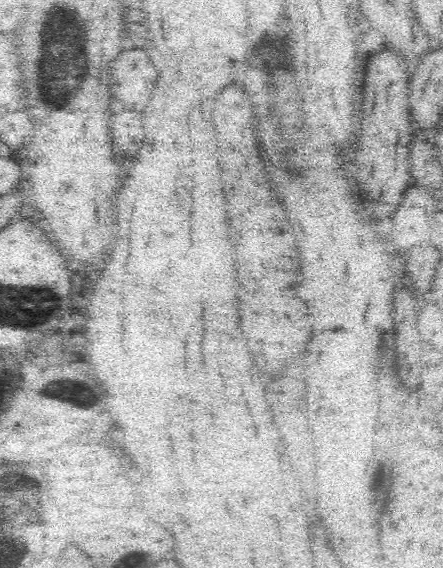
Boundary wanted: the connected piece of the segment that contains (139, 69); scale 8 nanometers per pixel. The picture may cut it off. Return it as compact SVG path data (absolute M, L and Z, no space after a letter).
M123 46L122 51L111 61L110 65L112 93L126 107L144 109L144 101L148 101L152 93L152 85L156 85L156 67L144 47Z

